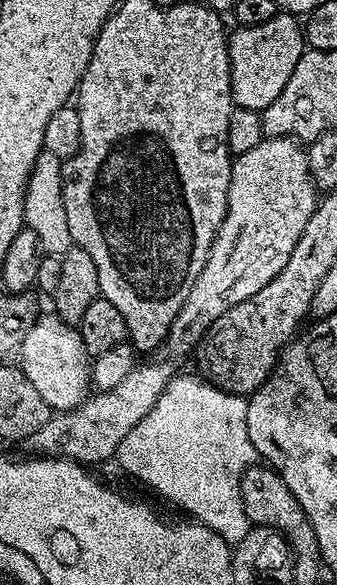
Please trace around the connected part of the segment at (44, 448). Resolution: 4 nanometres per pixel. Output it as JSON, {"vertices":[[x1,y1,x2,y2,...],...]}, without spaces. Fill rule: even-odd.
{"vertices":[[266,136,263,137,260,144,256,144,256,148,251,148,248,152,237,155,233,159,230,167,230,183,228,184,228,208,224,220,220,224,218,234,214,237,212,248,208,252,208,260,204,264,204,272,200,272,200,276,196,276,196,284,192,284,192,292,188,292,188,300,184,300,184,308,180,308,180,312,176,312,176,320,172,320,172,328,168,328,168,336,157,348,149,355,147,362,139,361,132,368,132,372,128,372,128,376,124,376,124,380,120,380,120,384,116,384,116,388,105,392,95,393,86,399,81,406,69,412,58,412,50,417,48,424,44,424,44,428,40,428,40,432,32,432,32,436,28,436,24,440,25,453,30,456,41,456,43,458,70,458,74,462,83,464,91,464,90,462,106,462,115,457,120,448,120,444,124,440,124,436,128,436,128,432,132,432,132,428,136,428,136,424,140,424,140,420,144,420,144,416,148,416,148,412,152,412,152,408,156,404,156,400,160,400,160,396,164,392,164,388,174,378,177,378,182,366,186,362,186,357,193,355,197,351,202,337,208,332,208,328,212,328,212,324,216,320,220,320,220,316,224,316,224,312,228,312,228,308,236,308,236,304,240,304,244,300,248,300,252,296,256,296,256,292,260,292,260,288,264,288,271,280,280,272,280,268,284,268,284,264,288,264,288,256,292,252,292,248,296,248,296,240,300,240,300,232,304,232,304,224,308,224,308,220,312,216,315,206,318,205,320,198,316,193,316,187,310,169,308,168,308,160,306,159,306,150,295,139,289,136]]}

